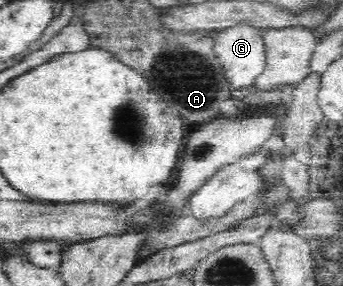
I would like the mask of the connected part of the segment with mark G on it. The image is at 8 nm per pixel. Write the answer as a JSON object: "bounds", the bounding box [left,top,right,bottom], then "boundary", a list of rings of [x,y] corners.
{"bounds":[214,24,266,88],"boundary":[[[240,24],[231,28],[224,28],[214,33],[215,54],[220,59],[221,64],[225,67],[225,77],[233,88],[252,88],[255,79],[263,74],[266,65],[266,50],[264,41],[264,30]]]}

